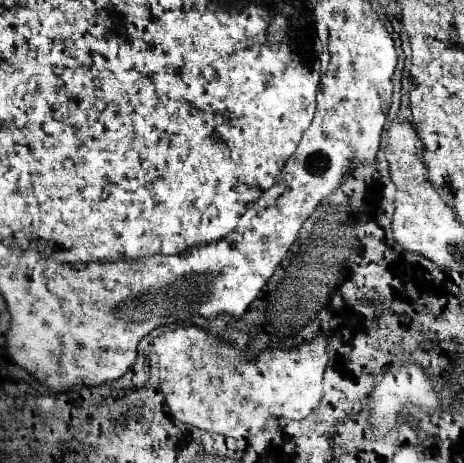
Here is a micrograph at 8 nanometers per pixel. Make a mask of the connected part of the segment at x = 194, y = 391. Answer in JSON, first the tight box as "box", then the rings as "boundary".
{"box":[155,327,327,437],"boundary":[[[179,327],[175,331],[165,331],[155,341],[155,351],[159,355],[161,389],[171,415],[183,423],[225,437],[253,437],[261,431],[261,427],[235,427],[235,415],[241,415],[241,419],[249,423],[255,421],[255,425],[265,423],[269,417],[307,417],[319,405],[323,395],[323,371],[327,367],[327,339],[323,335],[293,349],[265,349],[255,361],[247,361],[245,353],[221,345],[221,341],[213,339],[203,329]]]}

